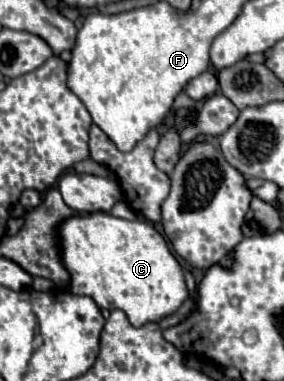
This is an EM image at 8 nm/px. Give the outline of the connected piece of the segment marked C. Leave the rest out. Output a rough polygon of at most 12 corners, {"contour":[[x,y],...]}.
{"contour":[[144,220],[60,224],[70,292],[134,326],[172,316],[184,270]]}

